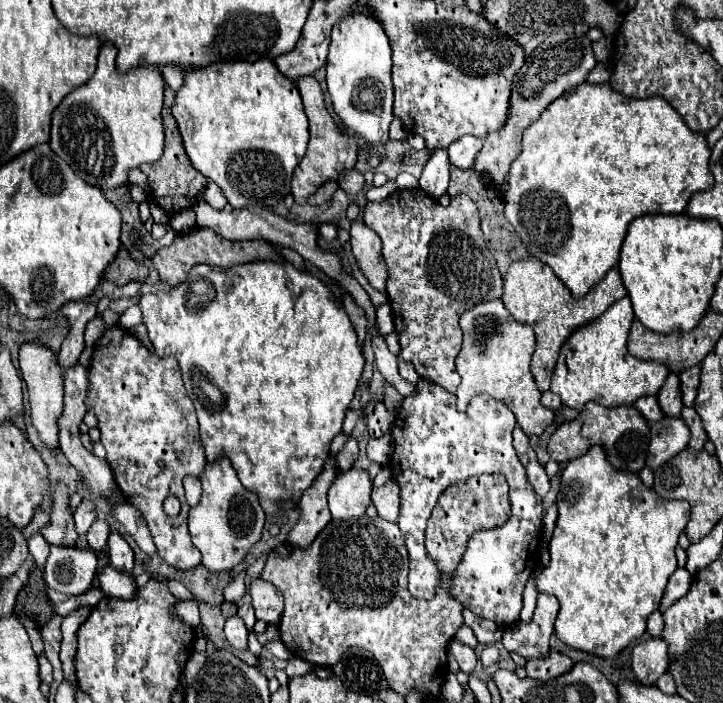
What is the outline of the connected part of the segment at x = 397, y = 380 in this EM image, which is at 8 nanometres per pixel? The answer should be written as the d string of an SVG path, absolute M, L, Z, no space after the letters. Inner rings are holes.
M372 336L372 350L374 350L374 358L376 358L376 368L378 372L388 380L388 384L392 384L402 398L408 398L416 392L414 384L408 384L400 374L398 374L398 362L396 356L388 350L386 342L380 340L378 336Z

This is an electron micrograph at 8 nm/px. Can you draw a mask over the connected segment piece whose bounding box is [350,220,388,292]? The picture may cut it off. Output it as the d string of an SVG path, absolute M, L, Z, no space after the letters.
M352 222L350 228L350 244L352 244L352 254L356 256L362 272L368 276L370 284L386 292L386 266L380 256L380 238L364 224L364 222Z

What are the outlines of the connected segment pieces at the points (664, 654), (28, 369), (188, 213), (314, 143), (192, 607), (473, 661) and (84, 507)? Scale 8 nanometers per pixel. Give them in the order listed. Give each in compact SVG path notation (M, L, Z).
M650 638L646 644L640 642L632 650L632 670L636 672L638 682L646 686L652 686L656 678L666 674L668 664L668 644L664 644L662 638Z
M24 344L20 348L20 372L22 372L22 378L24 378L24 382L28 386L28 394L30 394L32 426L36 428L40 440L50 450L56 450L56 448L60 448L58 418L60 418L60 412L64 408L62 406L62 396L64 396L64 390L62 390L62 382L64 382L62 370L58 368L56 358L54 358L54 354L48 348L38 346L38 344Z
M186 208L184 212L178 212L176 216L170 218L170 226L172 230L176 230L178 234L184 234L184 232L190 232L194 226L196 226L196 214L192 208Z
M312 76L300 78L298 90L300 90L300 96L304 100L304 112L310 120L310 142L308 142L308 150L306 150L304 158L300 160L300 164L294 170L292 194L294 194L294 200L298 204L304 204L308 200L308 196L312 196L320 188L320 184L326 184L328 180L336 182L342 172L354 168L358 146L350 136L346 136L342 130L338 130L338 126L334 124L334 120L326 112L320 84Z
M178 600L174 604L174 616L186 622L188 626L196 628L200 624L200 614L198 614L198 602L182 602Z
M452 640L448 648L450 648L450 650L452 650L452 654L456 656L456 660L458 660L458 664L460 664L460 670L462 670L462 672L470 674L470 672L476 668L476 664L478 664L478 656L474 654L474 650L472 650L472 648L468 648L468 646L460 644L458 640Z
M82 500L82 504L78 506L78 510L74 514L74 520L76 520L76 532L80 536L84 536L88 532L88 528L92 526L92 522L96 520L96 504L94 504L94 500Z

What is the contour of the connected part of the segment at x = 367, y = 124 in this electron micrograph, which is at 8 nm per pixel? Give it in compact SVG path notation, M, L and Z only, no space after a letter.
M358 8L356 14L348 16L346 20L342 20L340 24L336 24L332 28L332 42L330 42L330 54L328 54L328 64L326 64L326 84L328 84L330 98L332 98L332 106L334 106L334 112L338 114L338 118L342 120L342 124L346 128L350 128L352 132L356 132L358 136L362 136L368 144L388 142L388 126L394 118L392 116L390 52L392 50L388 44L388 36L384 34L382 26L372 16L368 16L368 12L364 8Z

